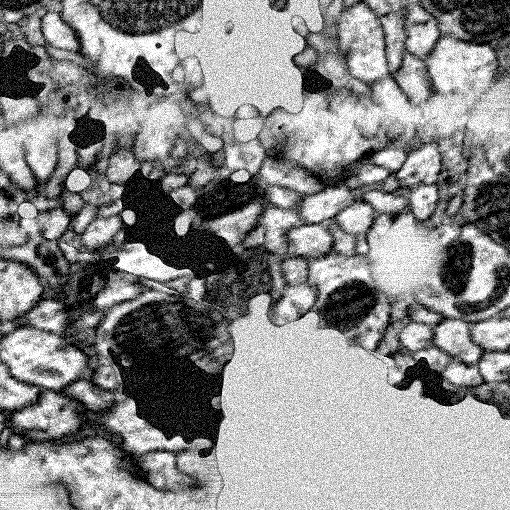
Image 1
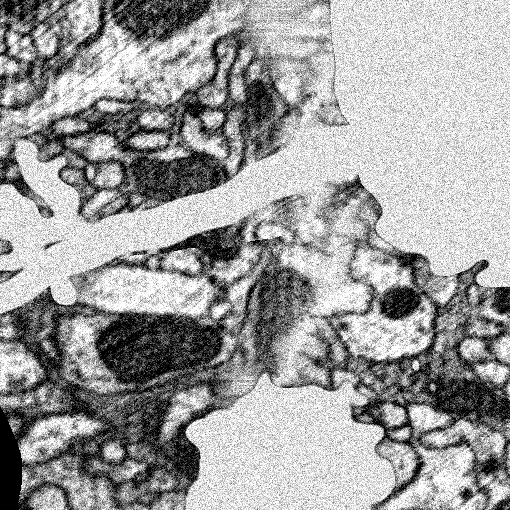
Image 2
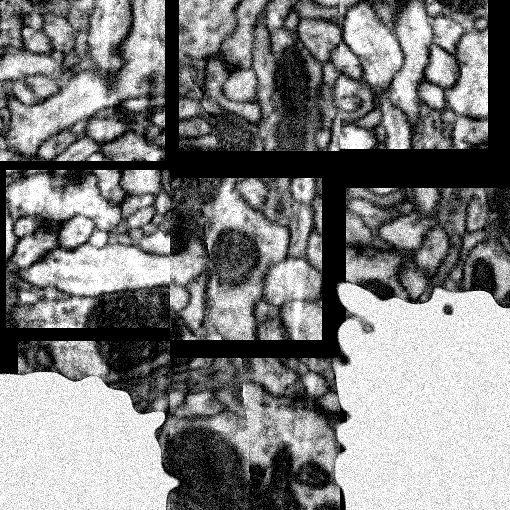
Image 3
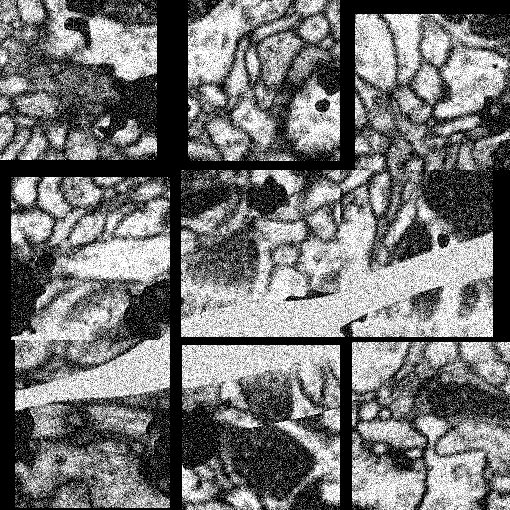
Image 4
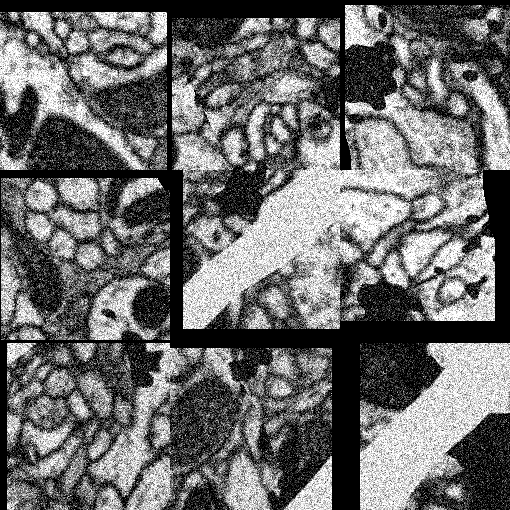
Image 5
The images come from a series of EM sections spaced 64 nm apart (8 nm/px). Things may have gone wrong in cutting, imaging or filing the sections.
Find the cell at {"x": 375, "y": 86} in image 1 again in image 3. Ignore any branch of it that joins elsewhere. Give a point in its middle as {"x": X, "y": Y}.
{"x": 433, "y": 95}

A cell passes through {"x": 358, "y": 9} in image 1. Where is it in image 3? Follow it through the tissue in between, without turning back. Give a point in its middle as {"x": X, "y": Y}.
{"x": 368, "y": 37}

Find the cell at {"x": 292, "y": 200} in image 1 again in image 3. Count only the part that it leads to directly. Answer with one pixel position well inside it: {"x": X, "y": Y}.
{"x": 254, "y": 191}

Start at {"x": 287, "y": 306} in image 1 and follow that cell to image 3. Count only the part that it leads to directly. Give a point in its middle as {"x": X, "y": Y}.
{"x": 294, "y": 279}

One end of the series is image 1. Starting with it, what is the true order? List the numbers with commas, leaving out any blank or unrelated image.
1, 4, 5, 2, 3

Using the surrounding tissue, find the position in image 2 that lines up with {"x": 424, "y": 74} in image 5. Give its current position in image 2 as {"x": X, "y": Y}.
{"x": 149, "y": 476}

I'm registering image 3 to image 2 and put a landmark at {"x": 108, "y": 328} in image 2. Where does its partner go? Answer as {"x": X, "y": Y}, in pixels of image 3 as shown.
{"x": 93, "y": 310}

